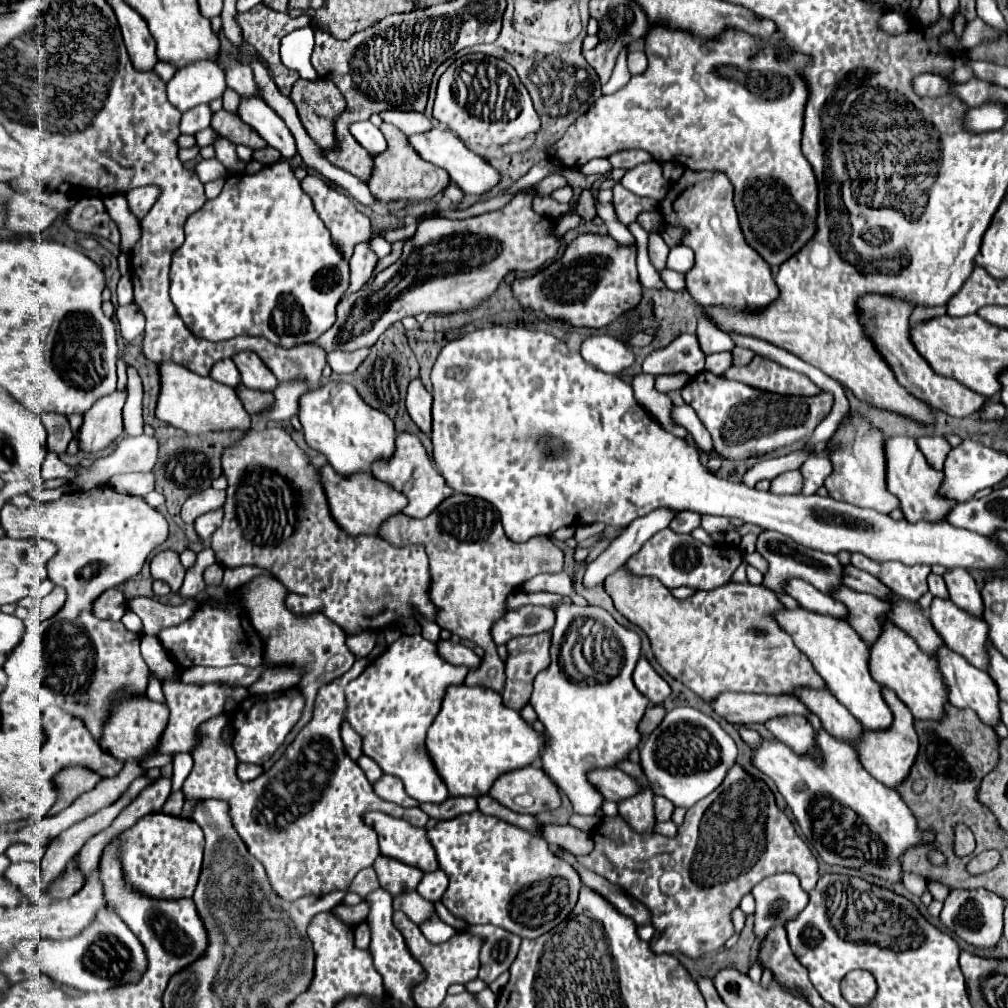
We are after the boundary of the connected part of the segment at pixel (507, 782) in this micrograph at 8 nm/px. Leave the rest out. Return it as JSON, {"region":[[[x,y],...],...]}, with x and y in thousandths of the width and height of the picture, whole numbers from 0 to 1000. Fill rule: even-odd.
{"region":[[[523,760],[519,764],[509,764],[509,768],[499,768],[499,772],[493,772],[491,780],[487,780],[485,790],[505,804],[519,808],[535,808],[557,800],[553,780],[535,760]],[[521,792],[527,792],[527,798],[521,800]]]}

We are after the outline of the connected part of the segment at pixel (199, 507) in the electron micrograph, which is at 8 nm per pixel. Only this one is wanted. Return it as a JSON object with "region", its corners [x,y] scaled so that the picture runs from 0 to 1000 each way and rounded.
{"region":[[[205,484],[203,488],[197,488],[193,492],[189,492],[180,506],[180,514],[184,516],[184,520],[191,520],[195,512],[209,508],[213,504],[219,504],[223,498],[223,486],[213,486],[213,484]]]}

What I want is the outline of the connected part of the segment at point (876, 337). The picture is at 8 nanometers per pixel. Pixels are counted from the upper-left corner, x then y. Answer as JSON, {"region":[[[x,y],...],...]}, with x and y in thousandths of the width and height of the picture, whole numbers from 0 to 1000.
{"region":[[[858,292],[858,296],[852,298],[852,317],[856,319],[864,339],[868,339],[868,345],[872,347],[872,351],[878,355],[880,363],[884,363],[888,377],[896,385],[900,385],[902,391],[906,391],[908,395],[947,415],[965,411],[967,407],[975,405],[977,395],[973,391],[963,389],[961,385],[955,385],[955,381],[951,381],[949,377],[928,371],[924,363],[912,353],[912,349],[902,337],[902,312],[904,310],[906,310],[904,300],[892,300],[892,296],[884,296],[884,294]]]}

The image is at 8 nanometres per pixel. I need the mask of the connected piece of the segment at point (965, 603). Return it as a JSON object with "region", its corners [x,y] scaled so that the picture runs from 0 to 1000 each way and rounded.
{"region":[[[941,563],[938,569],[938,579],[941,585],[941,593],[955,605],[961,605],[963,609],[973,611],[975,607],[975,595],[971,589],[971,583],[967,579],[967,575],[963,573],[963,569],[959,565],[947,565]]]}

